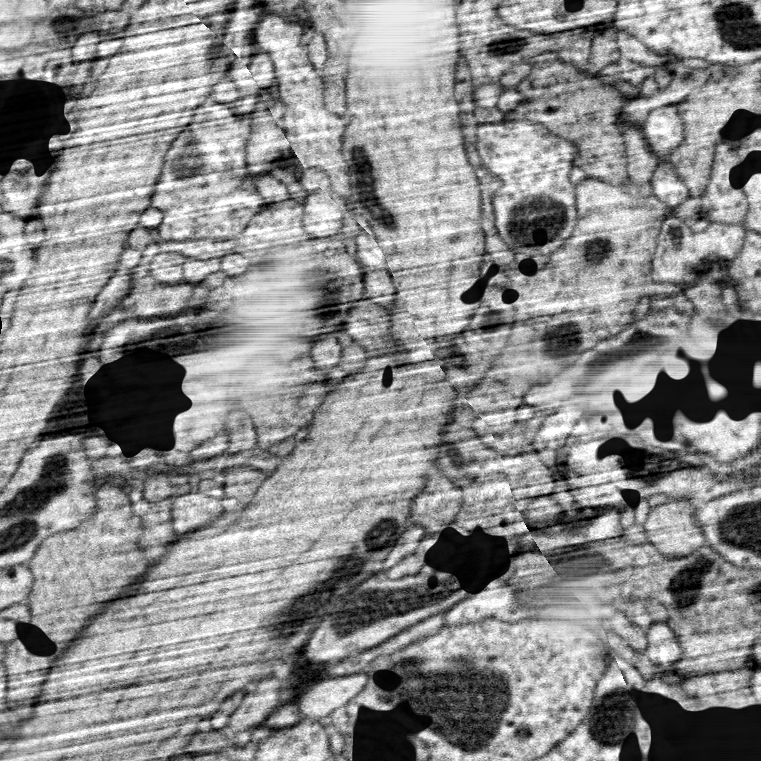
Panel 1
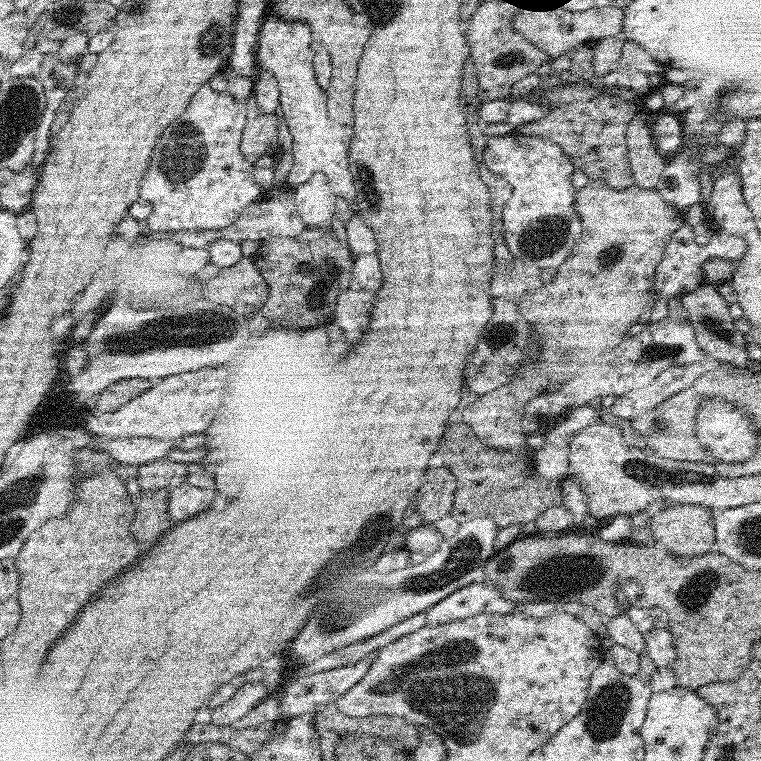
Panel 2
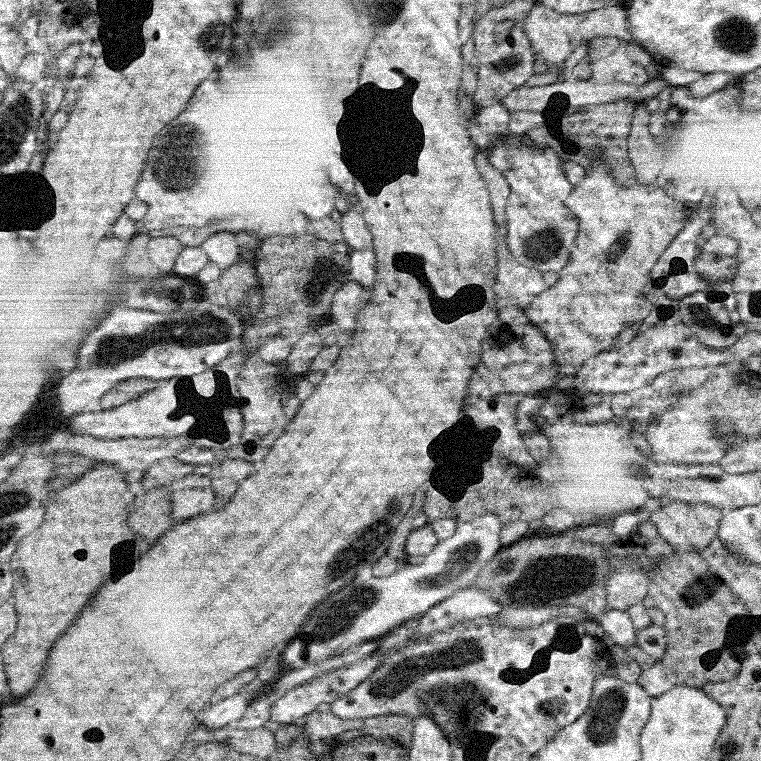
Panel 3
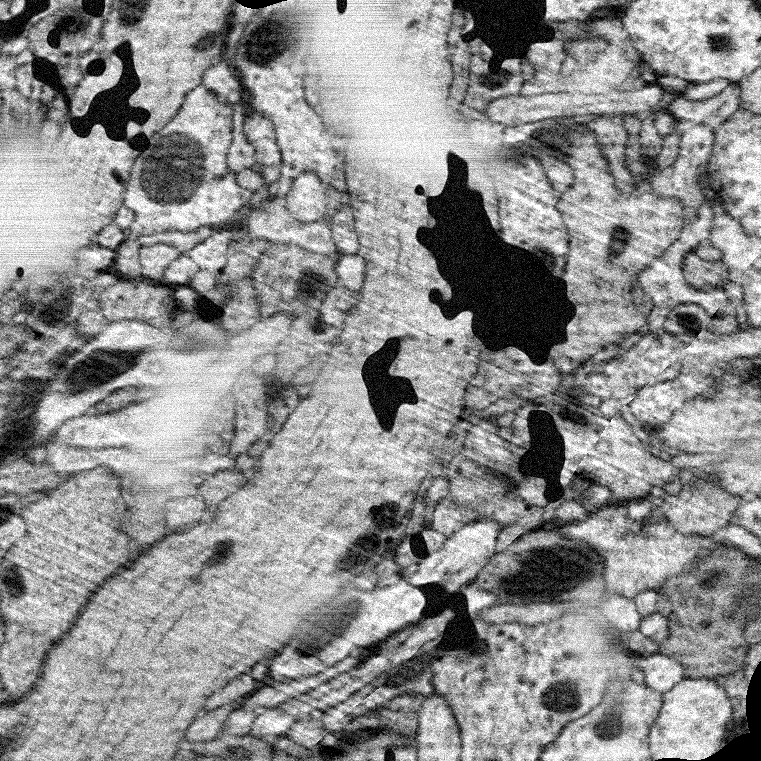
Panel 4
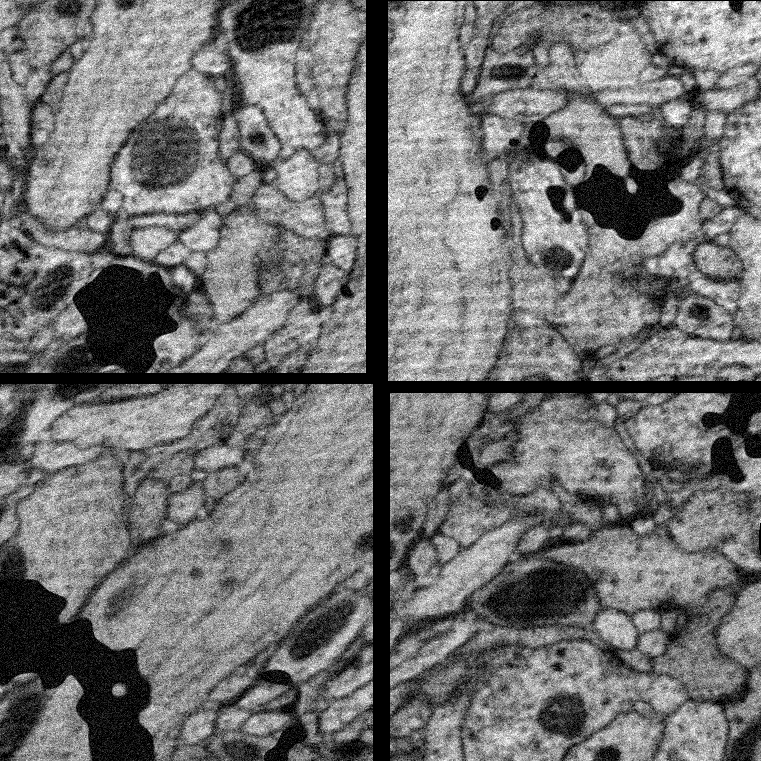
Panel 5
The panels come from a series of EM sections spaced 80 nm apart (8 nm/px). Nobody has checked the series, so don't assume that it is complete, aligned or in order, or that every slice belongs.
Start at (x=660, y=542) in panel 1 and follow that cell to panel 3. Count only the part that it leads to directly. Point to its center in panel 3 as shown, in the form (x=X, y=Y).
(x=689, y=527)

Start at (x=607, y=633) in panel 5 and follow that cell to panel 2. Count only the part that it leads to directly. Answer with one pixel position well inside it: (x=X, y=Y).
(x=620, y=628)

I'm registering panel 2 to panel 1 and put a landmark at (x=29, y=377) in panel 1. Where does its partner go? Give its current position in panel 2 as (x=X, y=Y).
(x=23, y=367)

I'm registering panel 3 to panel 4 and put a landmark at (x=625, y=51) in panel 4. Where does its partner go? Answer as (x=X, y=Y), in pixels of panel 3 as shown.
(x=633, y=42)

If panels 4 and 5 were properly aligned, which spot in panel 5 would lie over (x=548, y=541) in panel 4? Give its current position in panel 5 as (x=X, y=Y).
(x=549, y=562)

